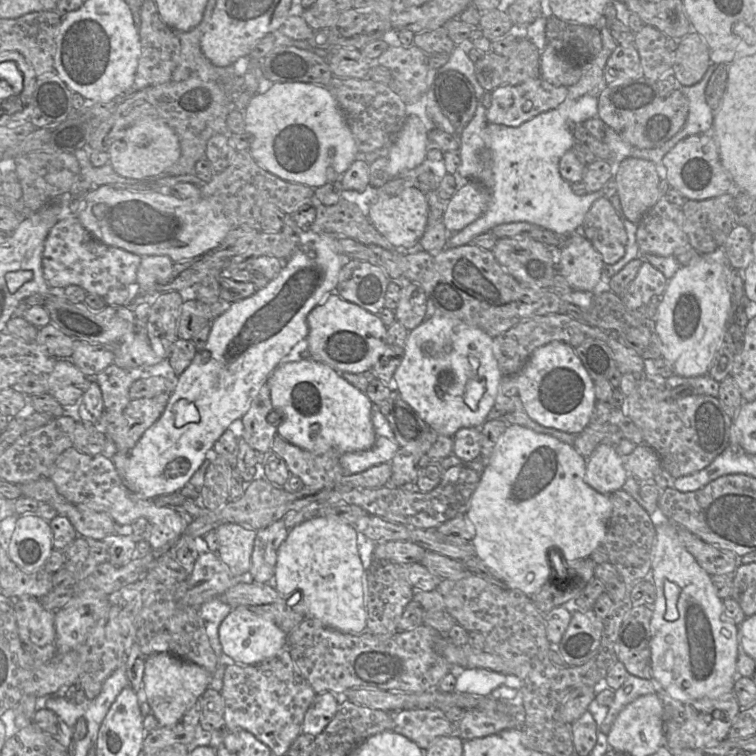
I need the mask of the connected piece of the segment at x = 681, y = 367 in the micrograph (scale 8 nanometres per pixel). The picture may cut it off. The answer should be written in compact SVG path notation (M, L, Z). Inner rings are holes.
M723 248L712 253L697 254L688 264L681 266L668 280L656 315L655 331L661 344L661 355L672 373L684 377L696 377L709 373L720 347L727 317L732 305L726 281L726 254Z

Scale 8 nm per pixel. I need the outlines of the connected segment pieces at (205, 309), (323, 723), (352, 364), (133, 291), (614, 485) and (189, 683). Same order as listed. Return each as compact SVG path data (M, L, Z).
M196 299L184 300L177 323L177 338L192 340L207 323L211 323L230 305L223 299L218 299L211 304Z
M322 692L315 695L315 698L305 713L302 732L317 736L332 721L338 709L336 696L331 692Z
M337 292L323 299L307 316L308 357L339 373L364 373L373 369L388 348L387 330L378 315L344 300Z
M65 213L50 229L42 253L43 276L50 289L65 289L77 285L87 293L99 295L109 306L130 306L139 292L136 274L141 257L96 240L78 221L77 215Z
M610 444L598 445L587 459L585 480L599 493L611 495L622 489L626 478L623 459Z
M155 653L146 657L143 685L146 701L160 726L181 722L186 711L210 687L212 674L204 668L169 653Z

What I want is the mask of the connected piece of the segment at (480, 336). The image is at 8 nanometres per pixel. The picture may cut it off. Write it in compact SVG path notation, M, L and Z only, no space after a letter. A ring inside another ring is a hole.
M434 314L409 331L393 384L439 435L453 438L461 428L480 428L489 419L503 377L493 354L493 341L477 327Z

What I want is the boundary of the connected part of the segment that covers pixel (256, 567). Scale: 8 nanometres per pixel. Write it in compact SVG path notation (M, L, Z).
M283 520L256 531L249 578L258 583L273 583L278 550L288 535Z

